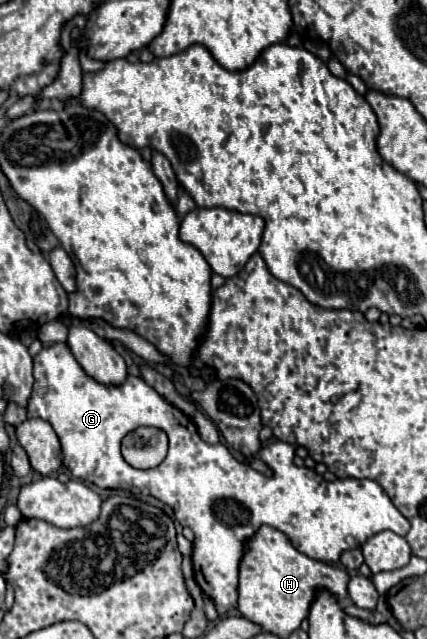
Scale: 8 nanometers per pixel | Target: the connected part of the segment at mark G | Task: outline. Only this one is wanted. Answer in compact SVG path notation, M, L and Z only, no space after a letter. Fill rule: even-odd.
M53 344L49 348L43 348L37 356L33 356L33 378L35 378L35 390L29 398L27 416L43 418L53 426L55 434L61 440L63 464L65 468L69 468L69 472L75 478L91 482L97 488L111 488L111 490L139 488L143 492L147 490L151 496L155 496L157 500L173 508L175 520L181 526L189 526L193 530L195 580L201 586L201 590L215 602L219 614L225 614L237 606L241 554L245 550L247 540L263 524L281 530L299 552L321 562L339 562L341 552L361 546L369 536L381 530L391 530L399 536L405 536L409 532L407 518L393 506L393 502L377 482L357 480L357 478L327 482L315 470L309 470L305 466L303 468L295 466L293 464L295 446L287 442L273 442L259 452L259 458L275 472L269 478L253 470L251 466L237 462L221 442L217 444L203 442L193 418L183 414L179 408L171 406L161 394L157 394L151 386L147 386L143 378L129 374L123 384L99 384L79 366L79 362L69 352L67 344ZM139 426L159 428L169 438L169 450L165 460L159 466L149 470L137 470L129 466L121 456L121 438L125 438L129 432L137 430Z

